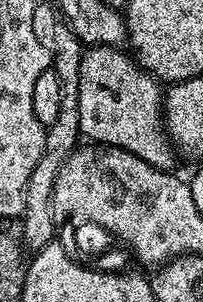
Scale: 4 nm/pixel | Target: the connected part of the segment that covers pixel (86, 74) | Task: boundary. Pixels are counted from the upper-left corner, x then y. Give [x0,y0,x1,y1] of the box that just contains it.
[80,46,176,171]

